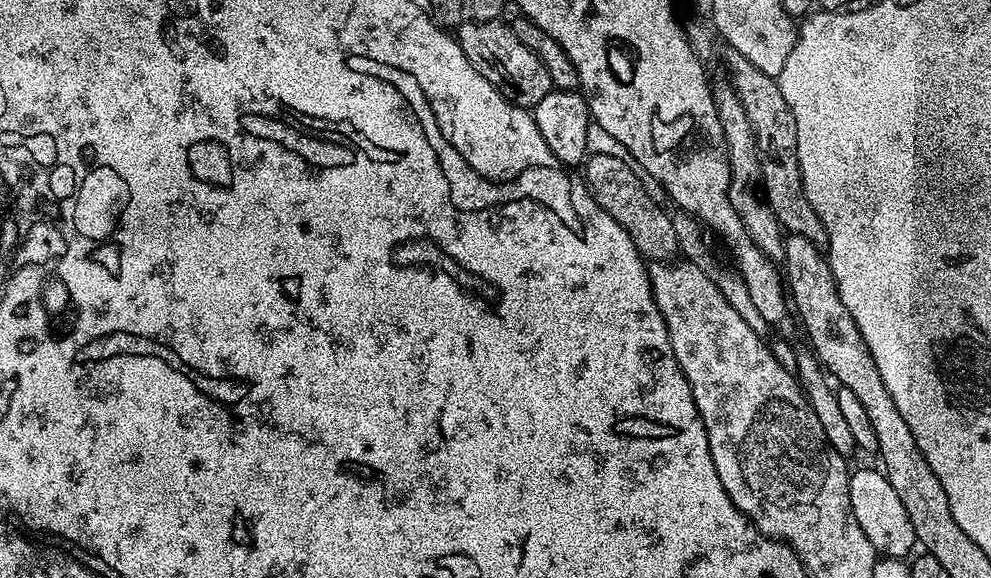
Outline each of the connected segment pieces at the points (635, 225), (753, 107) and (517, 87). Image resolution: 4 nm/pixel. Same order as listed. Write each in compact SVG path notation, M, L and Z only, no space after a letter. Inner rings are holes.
M593 151L582 165L586 191L630 234L640 256L650 262L668 262L679 253L679 232L673 225L671 213L664 210L653 196L639 184L641 173L623 155L611 156L608 152Z
M729 51L728 68L730 79L746 114L750 118L750 130L754 130L754 142L758 146L758 158L762 166L762 191L774 218L778 218L785 233L808 238L819 246L827 245L826 230L822 218L810 206L802 186L802 174L798 166L798 126L794 126L794 114L782 98L780 81L775 76L755 68L742 54Z
M499 20L461 24L458 39L474 70L478 70L486 82L494 85L508 99L509 104L531 110L538 102L542 102L542 98L546 98L548 92L553 91L546 66L542 66L538 54L534 54L530 46L522 46L522 42L518 42L518 34L514 34L512 25L501 24Z

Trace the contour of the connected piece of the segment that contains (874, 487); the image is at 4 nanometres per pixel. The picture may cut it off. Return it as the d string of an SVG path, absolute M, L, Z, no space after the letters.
M879 467L860 468L849 475L848 485L850 510L854 510L854 518L858 518L862 534L870 538L870 546L874 546L881 557L907 557L917 547L914 526L910 522L910 514L906 514L906 506L902 506L894 486L890 486L888 477Z

